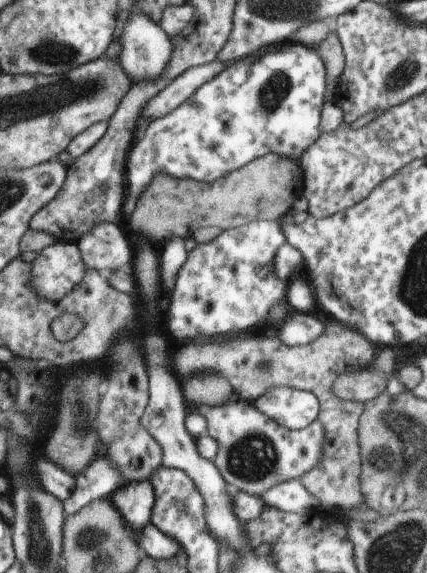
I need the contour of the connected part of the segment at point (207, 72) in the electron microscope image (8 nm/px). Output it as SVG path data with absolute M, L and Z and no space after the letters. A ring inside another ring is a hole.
M220 60L190 68L170 86L164 88L155 99L148 102L148 108L144 108L143 118L150 118L152 121L168 116L170 112L188 102L196 90L220 76L226 68L226 62Z

